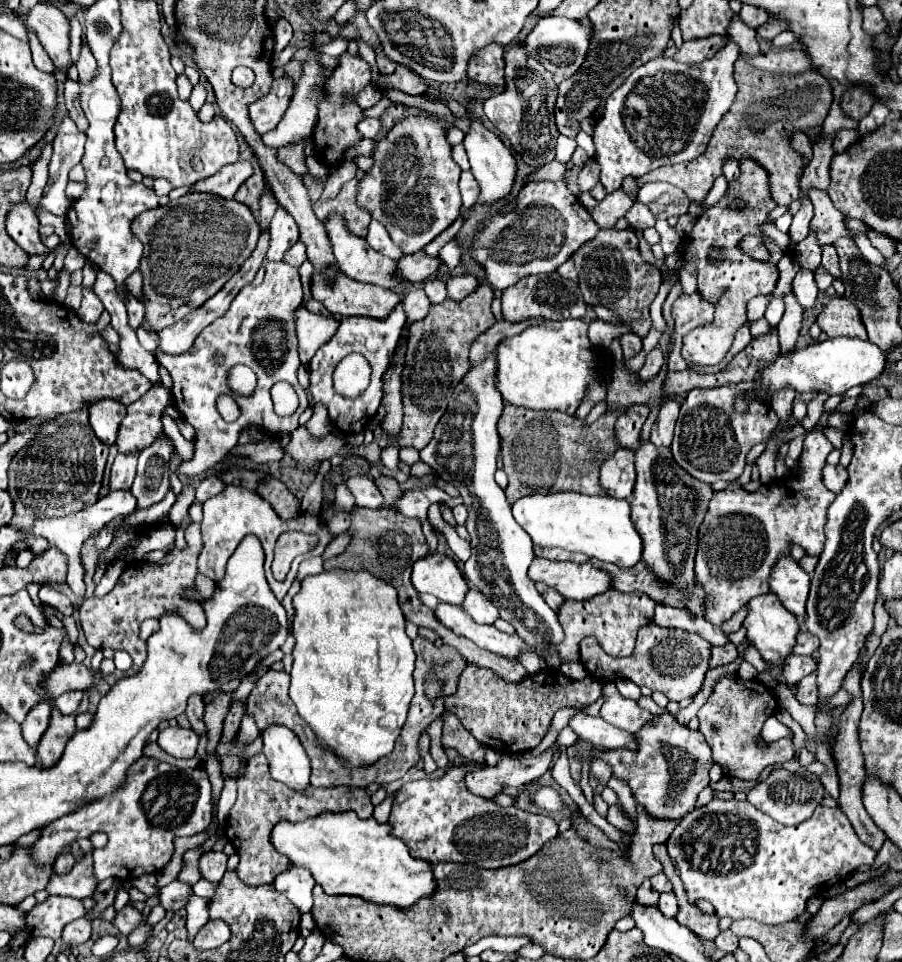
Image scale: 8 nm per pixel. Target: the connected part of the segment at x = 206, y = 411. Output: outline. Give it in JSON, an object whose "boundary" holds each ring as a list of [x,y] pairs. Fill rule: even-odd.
{"boundary":[[[267,262],[263,284],[245,286],[231,302],[231,308],[197,336],[197,340],[191,346],[193,352],[187,350],[181,356],[157,356],[157,362],[165,366],[173,378],[171,394],[177,410],[195,428],[195,456],[191,460],[181,460],[177,468],[179,476],[189,478],[213,468],[237,444],[239,432],[245,424],[259,426],[269,434],[293,432],[299,426],[299,416],[305,410],[305,406],[309,406],[307,394],[297,382],[297,368],[301,362],[297,356],[293,310],[301,302],[303,286],[299,270],[287,262]],[[215,352],[221,352],[225,356],[225,362],[221,366],[215,366],[211,360]],[[237,364],[245,364],[257,374],[257,388],[251,396],[235,394],[227,386],[229,370]],[[279,380],[289,382],[299,396],[299,408],[291,416],[277,416],[273,412],[269,390]],[[227,392],[235,398],[235,402],[241,408],[241,416],[231,424],[225,422],[215,408],[217,396]]]}

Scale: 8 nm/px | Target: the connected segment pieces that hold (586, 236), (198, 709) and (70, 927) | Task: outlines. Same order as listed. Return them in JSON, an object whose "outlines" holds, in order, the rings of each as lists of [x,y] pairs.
{"outlines":[[[[533,182],[533,184],[525,184],[519,190],[517,206],[511,212],[501,212],[501,210],[489,212],[489,218],[477,226],[475,240],[471,246],[471,258],[485,268],[487,280],[493,288],[505,290],[517,280],[521,280],[523,276],[557,270],[579,246],[591,240],[597,232],[599,226],[585,210],[585,206],[581,206],[579,200],[569,192],[565,182]]],[[[193,696],[193,698],[189,700],[189,704],[187,704],[187,710],[185,710],[185,714],[187,714],[189,722],[191,722],[191,728],[193,728],[199,736],[205,736],[205,734],[207,734],[207,726],[205,726],[205,722],[203,722],[203,708],[205,708],[205,702],[203,702],[199,696]]],[[[83,916],[79,920],[73,920],[71,924],[67,924],[63,928],[63,934],[61,934],[61,940],[69,946],[79,946],[83,942],[87,942],[91,936],[91,922]]]]}

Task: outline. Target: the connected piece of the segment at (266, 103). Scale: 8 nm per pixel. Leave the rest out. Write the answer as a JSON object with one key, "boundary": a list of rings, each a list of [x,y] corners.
{"boundary":[[[283,76],[273,82],[271,92],[265,98],[261,98],[249,106],[249,118],[259,136],[263,136],[265,132],[273,130],[279,124],[279,120],[283,118],[283,114],[289,106],[291,94],[293,94],[291,80]]]}

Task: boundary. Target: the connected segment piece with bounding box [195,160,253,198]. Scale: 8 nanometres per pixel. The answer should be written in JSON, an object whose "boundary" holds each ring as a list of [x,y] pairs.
{"boundary":[[[239,160],[235,164],[223,166],[217,174],[197,182],[195,192],[211,192],[223,198],[233,198],[239,186],[253,174],[253,166],[247,160]]]}

